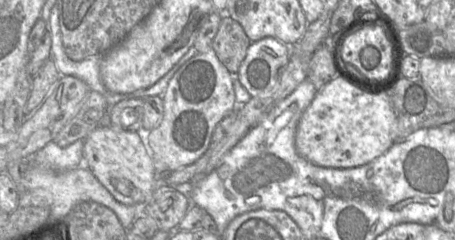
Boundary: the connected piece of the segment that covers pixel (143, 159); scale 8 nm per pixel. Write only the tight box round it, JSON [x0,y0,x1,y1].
[83,125,165,205]

